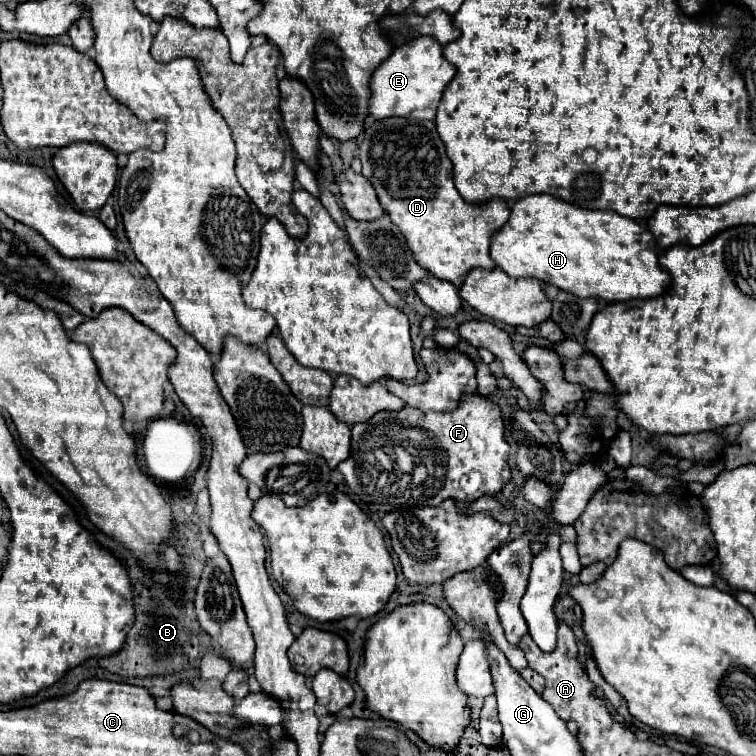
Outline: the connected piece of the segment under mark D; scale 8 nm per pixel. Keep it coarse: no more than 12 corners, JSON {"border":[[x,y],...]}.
{"border":[[373,121],[363,175],[415,261],[495,269],[505,201],[469,205],[435,121]]}

